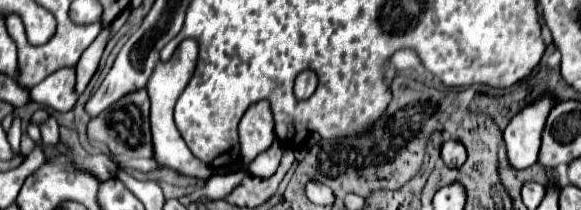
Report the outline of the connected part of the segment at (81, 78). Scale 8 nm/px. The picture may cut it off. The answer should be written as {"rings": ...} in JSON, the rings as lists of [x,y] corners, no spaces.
{"rings":[[[104,28],[102,36],[98,36],[98,40],[82,54],[82,58],[80,58],[78,64],[76,64],[76,76],[78,76],[78,78],[76,78],[76,94],[78,94],[78,96],[86,90],[90,78],[94,76],[94,72],[96,72],[96,68],[98,68],[100,56],[102,56],[104,46],[106,46],[106,36],[108,36],[108,32],[110,32],[110,28]]]}

